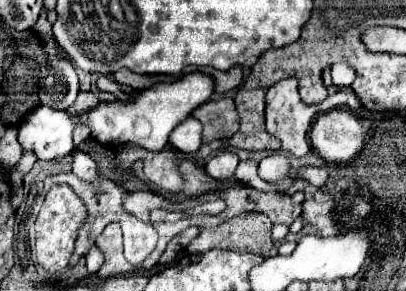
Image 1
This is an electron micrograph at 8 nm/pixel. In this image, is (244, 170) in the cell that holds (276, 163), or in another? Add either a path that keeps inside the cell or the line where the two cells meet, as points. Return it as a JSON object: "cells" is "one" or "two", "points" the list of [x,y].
{"cells":"two","points":[[259,163],[258,175],[263,180],[265,180],[265,182],[279,183],[280,181],[283,181],[286,177],[291,175]]}

